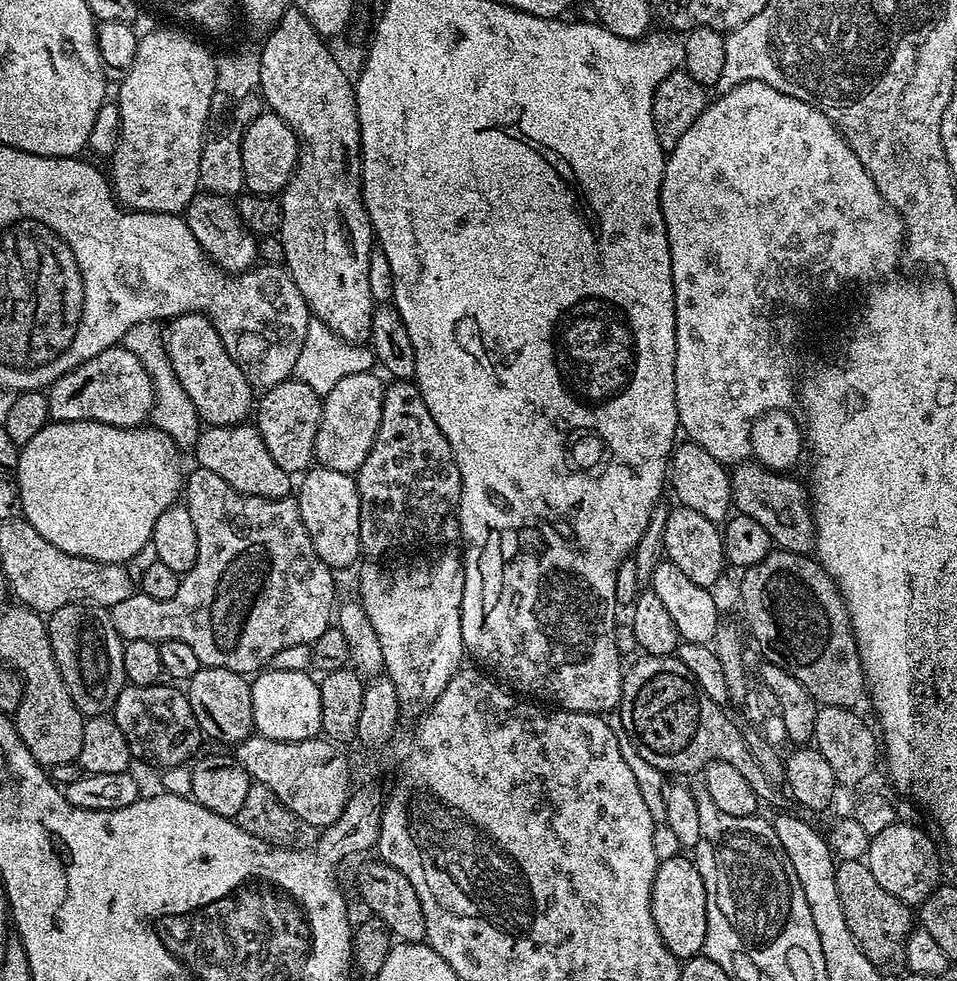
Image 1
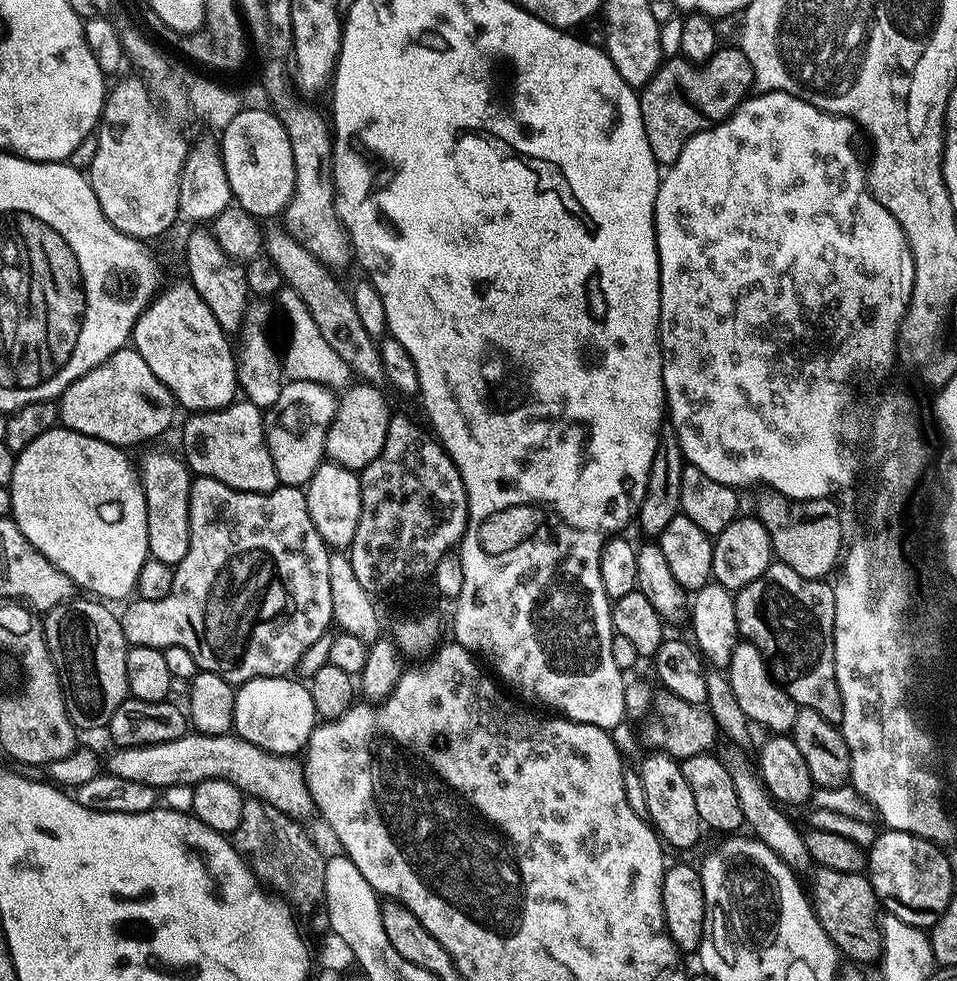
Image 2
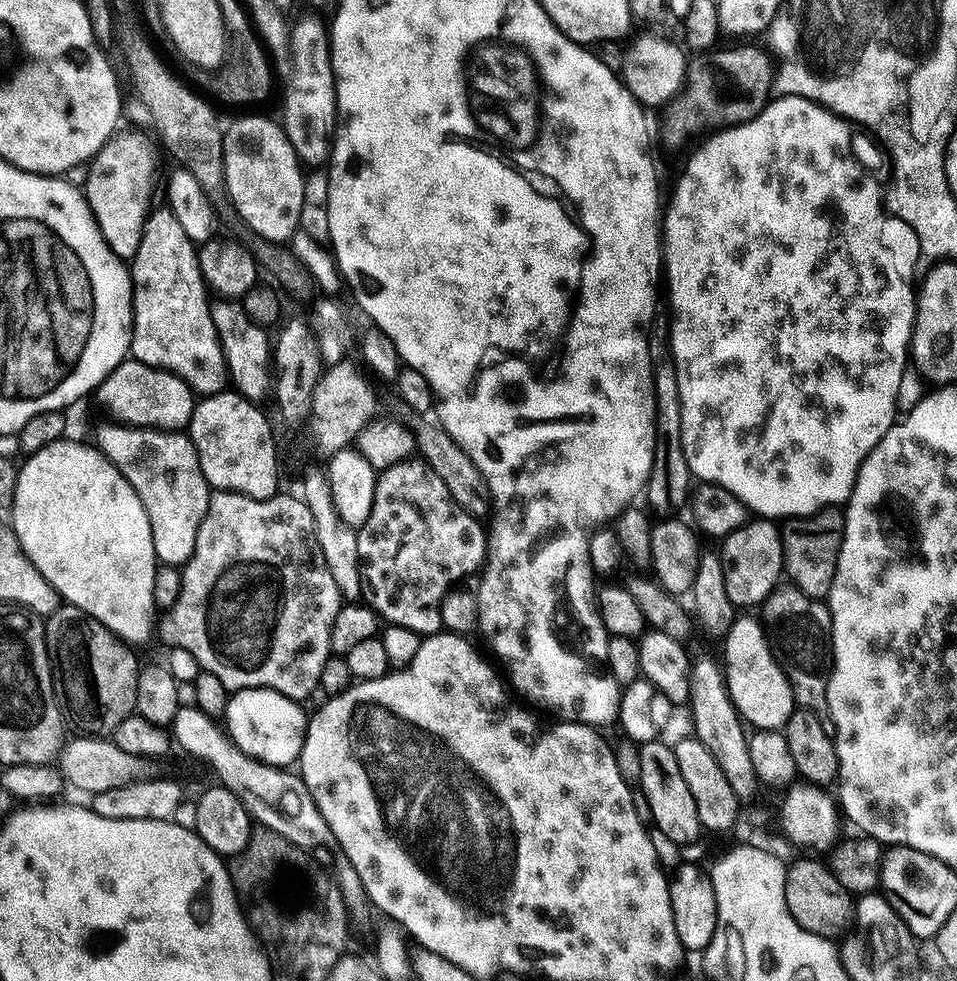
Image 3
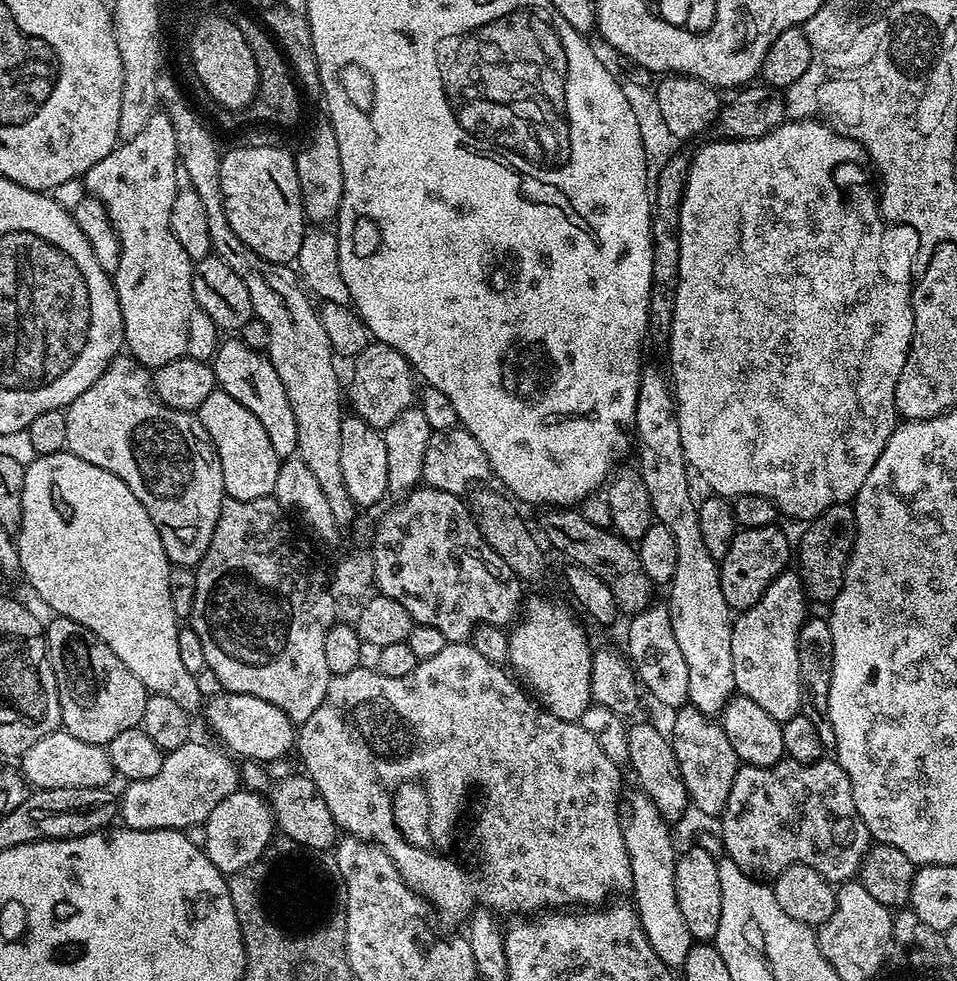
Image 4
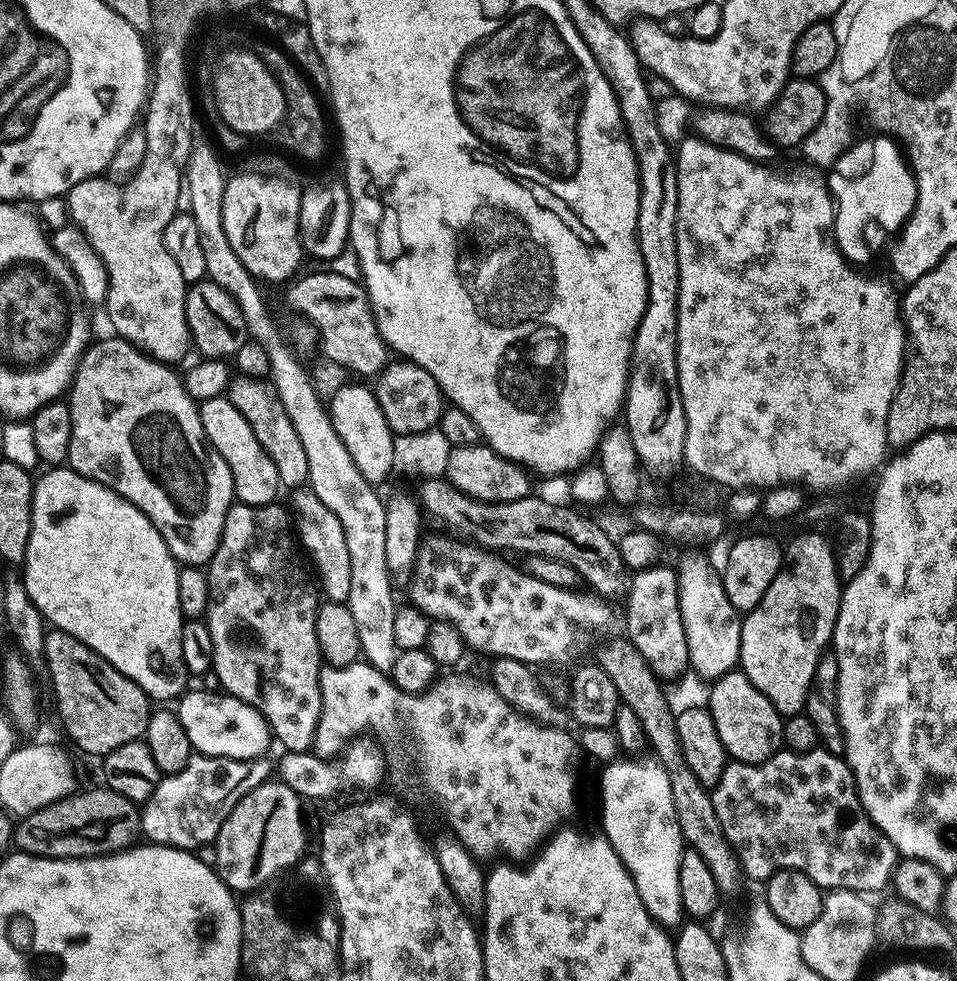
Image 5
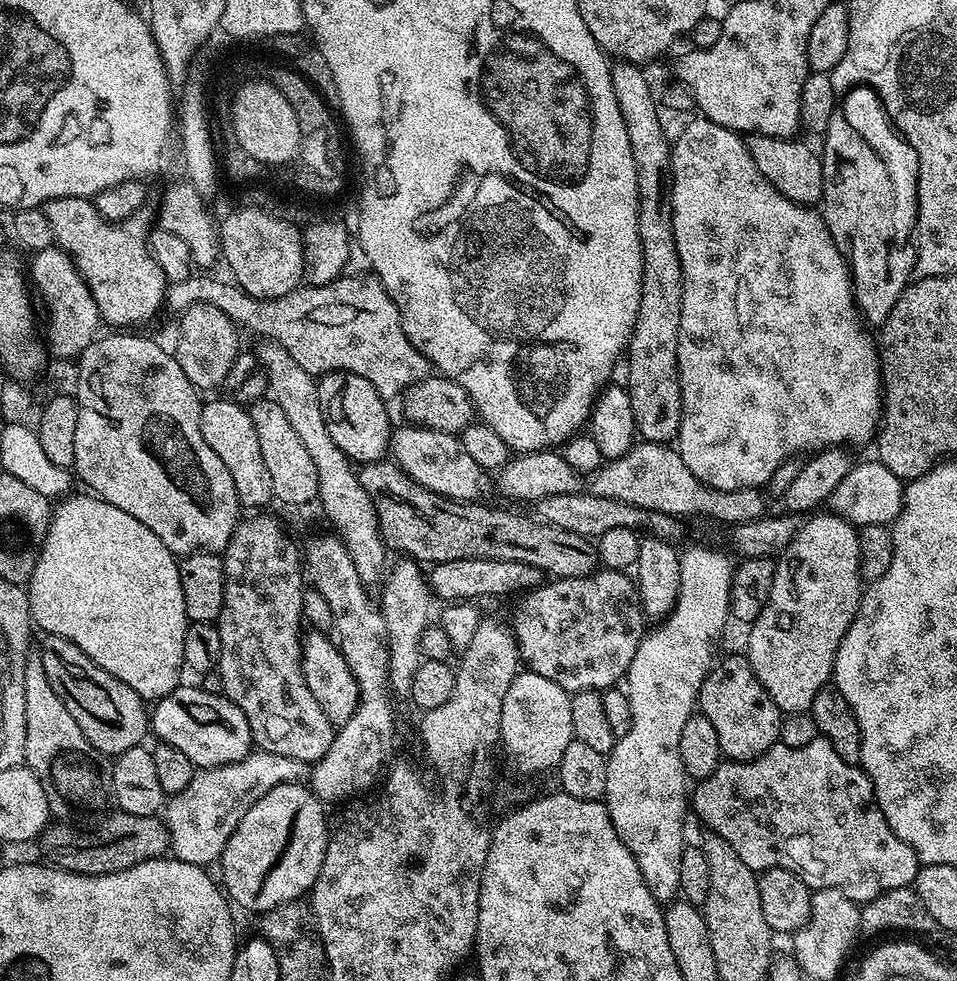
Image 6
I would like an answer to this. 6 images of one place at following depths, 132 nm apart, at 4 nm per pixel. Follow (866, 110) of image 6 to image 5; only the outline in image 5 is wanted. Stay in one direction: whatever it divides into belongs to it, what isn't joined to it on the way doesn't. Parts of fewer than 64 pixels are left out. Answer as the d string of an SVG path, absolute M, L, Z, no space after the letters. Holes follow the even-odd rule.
M882 134L875 137L872 144L872 164L864 174L848 178L831 171L826 178L828 190L836 205L833 236L841 254L854 266L864 266L860 264L870 258L870 252L864 245L864 224L880 221L884 229L895 233L908 220L917 200L916 180L897 141Z

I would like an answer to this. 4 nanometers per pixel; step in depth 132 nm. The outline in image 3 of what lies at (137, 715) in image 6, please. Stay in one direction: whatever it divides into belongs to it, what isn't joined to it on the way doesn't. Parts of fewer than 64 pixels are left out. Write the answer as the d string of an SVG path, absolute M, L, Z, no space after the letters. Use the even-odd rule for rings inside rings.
M64 604L44 620L44 641L48 647L48 661L52 663L52 683L58 689L63 715L70 721L71 727L73 724L81 733L104 738L116 729L118 722L135 713L141 661L136 661L132 653L135 651L110 629L102 626L102 622L72 604Z

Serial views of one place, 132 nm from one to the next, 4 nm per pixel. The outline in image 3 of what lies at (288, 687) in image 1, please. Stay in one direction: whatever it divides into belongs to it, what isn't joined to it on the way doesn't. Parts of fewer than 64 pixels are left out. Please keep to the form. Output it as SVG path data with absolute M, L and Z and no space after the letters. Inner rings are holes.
M244 688L229 695L228 708L222 720L232 741L247 756L264 764L273 764L276 768L288 768L300 759L309 722L306 712L304 716L300 708L303 707L297 701L286 698L286 694L278 694L269 688Z

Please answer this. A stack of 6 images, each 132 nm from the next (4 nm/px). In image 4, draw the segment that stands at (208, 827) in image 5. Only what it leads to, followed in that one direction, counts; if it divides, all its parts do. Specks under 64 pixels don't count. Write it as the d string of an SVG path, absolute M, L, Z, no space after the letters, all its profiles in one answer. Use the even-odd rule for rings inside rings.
M196 743L183 744L178 746L178 750L167 753L158 774L123 785L124 793L119 793L118 806L130 806L132 802L140 804L140 808L118 808L123 827L134 830L183 830L203 824L210 810L214 810L214 806L218 806L226 794L241 787L240 769L231 755L225 754L219 747L216 749L208 744Z

